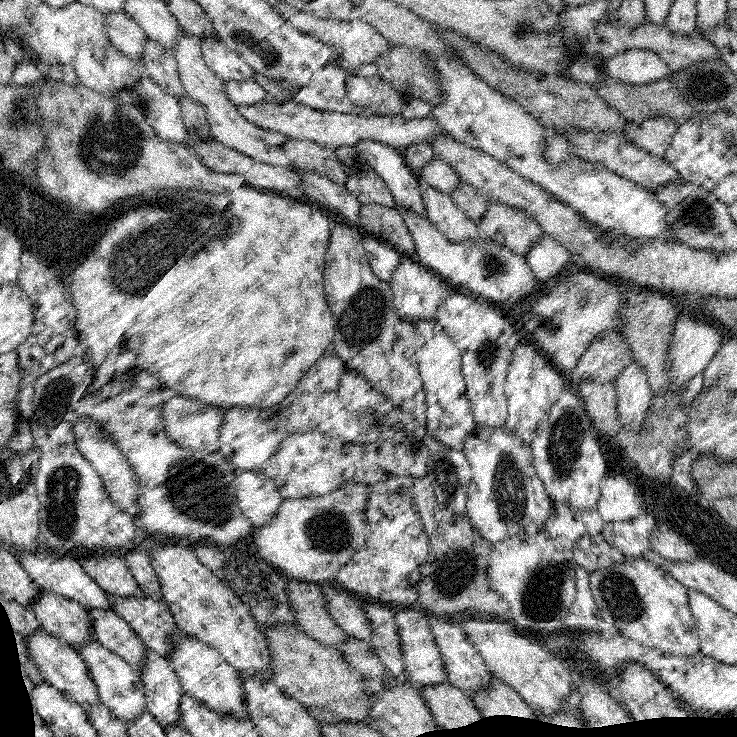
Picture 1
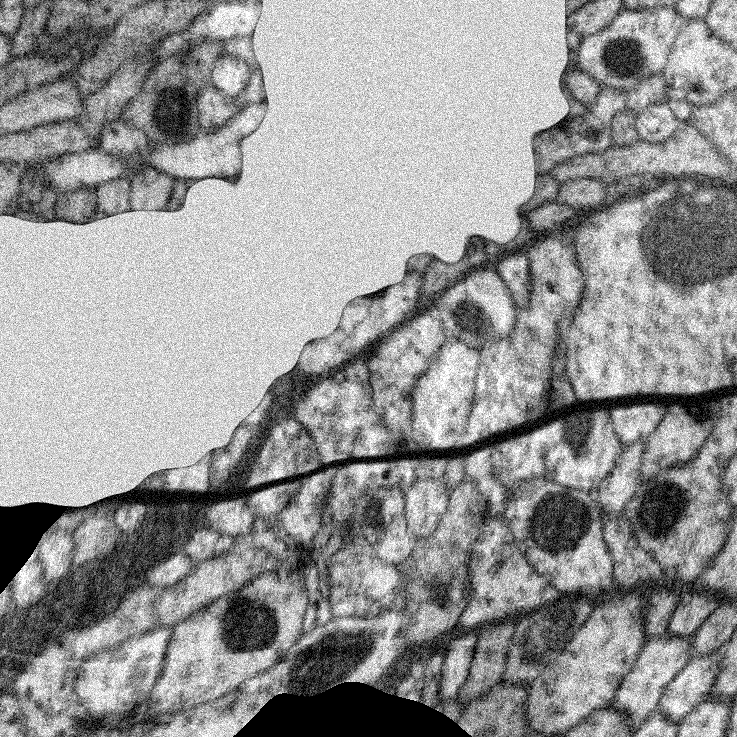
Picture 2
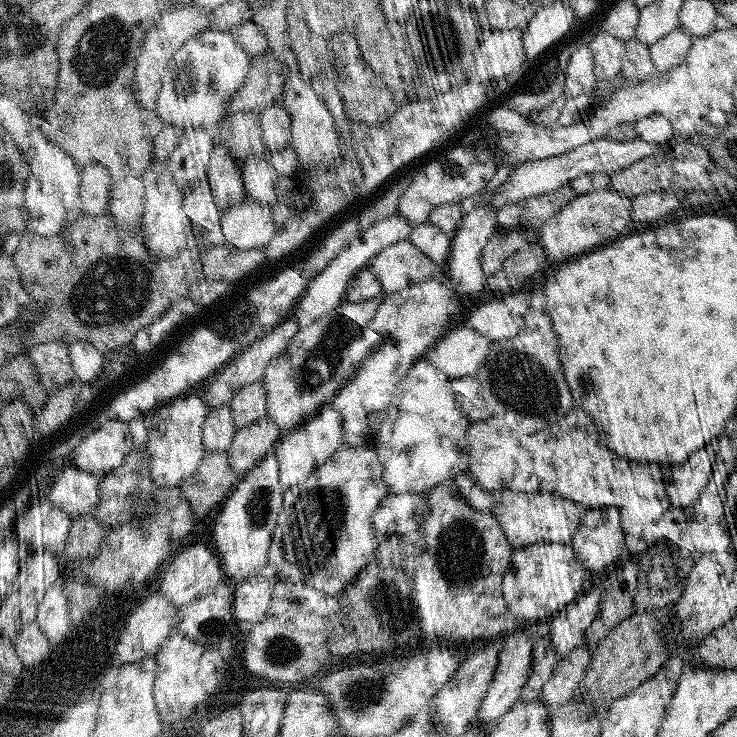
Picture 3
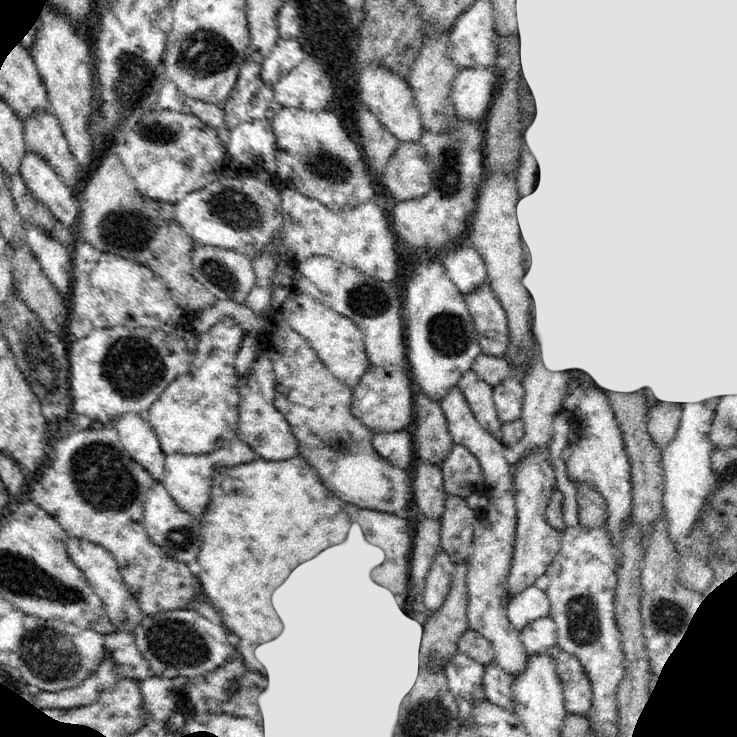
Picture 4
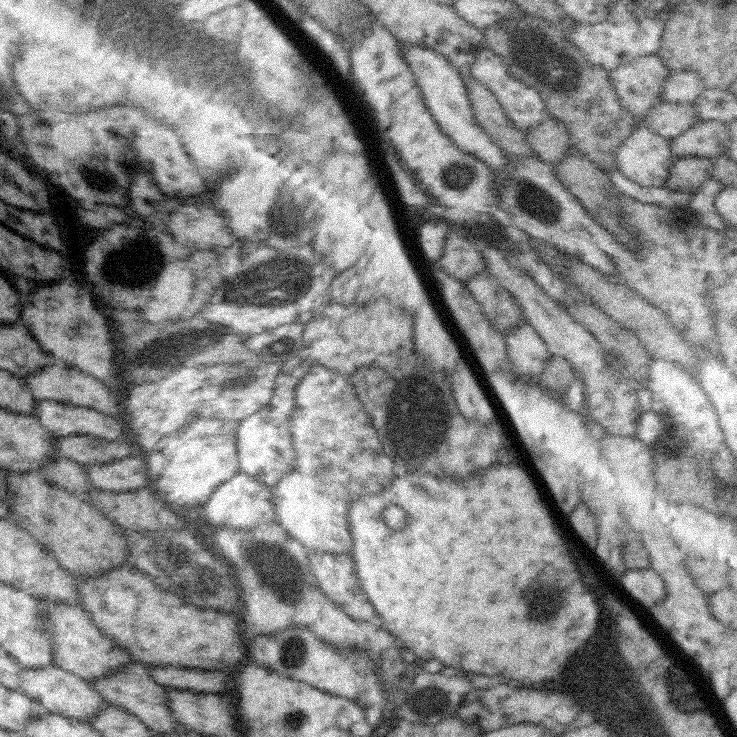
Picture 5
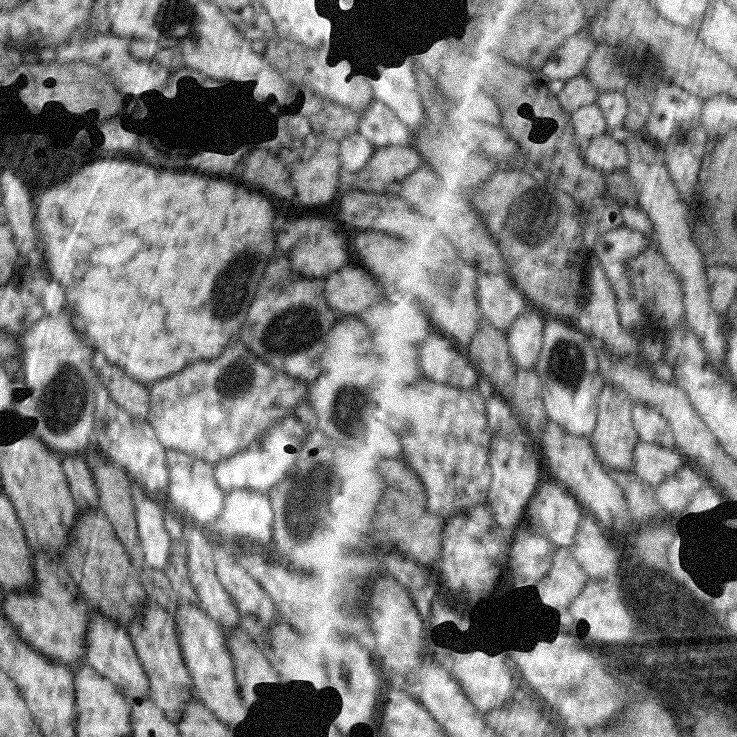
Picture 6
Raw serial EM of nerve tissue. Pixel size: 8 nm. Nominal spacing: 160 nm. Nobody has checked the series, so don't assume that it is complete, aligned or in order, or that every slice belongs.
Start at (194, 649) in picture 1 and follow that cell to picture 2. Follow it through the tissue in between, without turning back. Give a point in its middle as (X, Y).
(603, 736)

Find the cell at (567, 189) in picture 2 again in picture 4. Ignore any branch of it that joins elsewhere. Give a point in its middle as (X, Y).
(437, 581)

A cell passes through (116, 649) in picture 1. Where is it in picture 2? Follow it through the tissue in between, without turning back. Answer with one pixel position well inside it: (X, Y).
(691, 686)

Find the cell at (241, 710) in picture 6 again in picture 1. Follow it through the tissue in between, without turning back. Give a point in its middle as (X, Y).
(397, 710)

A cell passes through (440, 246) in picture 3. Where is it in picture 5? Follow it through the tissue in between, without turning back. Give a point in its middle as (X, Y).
(526, 350)

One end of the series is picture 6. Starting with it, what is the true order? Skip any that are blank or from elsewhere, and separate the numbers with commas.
6, 3, 5, 1, 4, 2

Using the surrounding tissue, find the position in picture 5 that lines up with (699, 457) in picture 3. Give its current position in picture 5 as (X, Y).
(365, 601)

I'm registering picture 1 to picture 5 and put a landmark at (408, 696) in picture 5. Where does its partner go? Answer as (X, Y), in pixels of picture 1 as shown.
(60, 402)

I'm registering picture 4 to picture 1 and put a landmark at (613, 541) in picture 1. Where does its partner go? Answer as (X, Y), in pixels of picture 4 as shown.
(257, 83)

